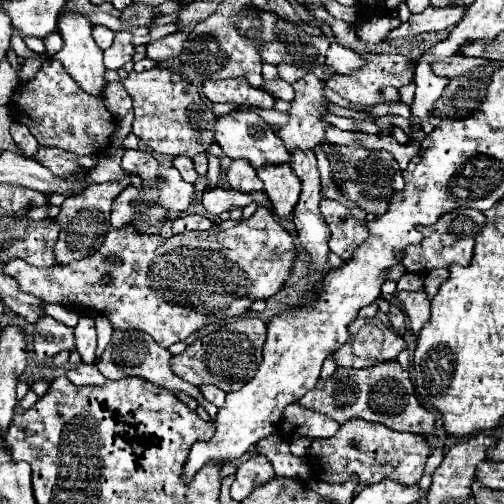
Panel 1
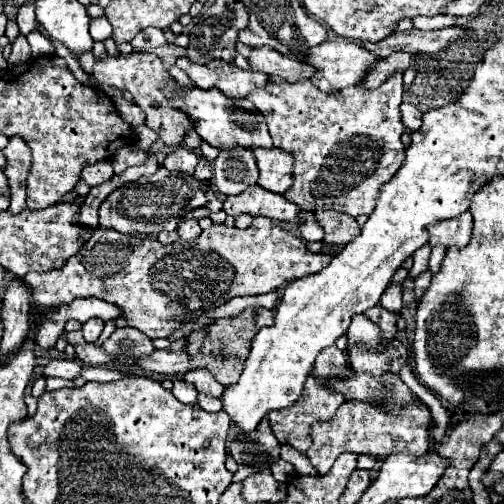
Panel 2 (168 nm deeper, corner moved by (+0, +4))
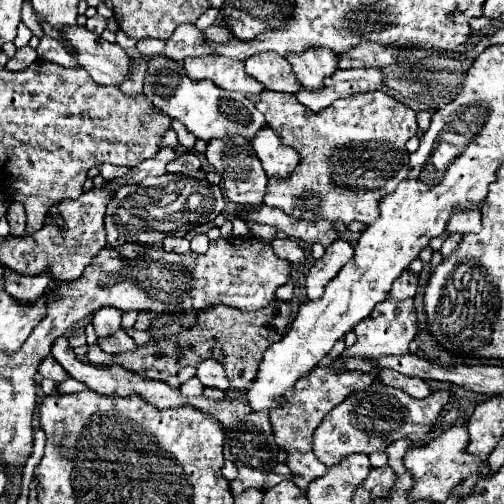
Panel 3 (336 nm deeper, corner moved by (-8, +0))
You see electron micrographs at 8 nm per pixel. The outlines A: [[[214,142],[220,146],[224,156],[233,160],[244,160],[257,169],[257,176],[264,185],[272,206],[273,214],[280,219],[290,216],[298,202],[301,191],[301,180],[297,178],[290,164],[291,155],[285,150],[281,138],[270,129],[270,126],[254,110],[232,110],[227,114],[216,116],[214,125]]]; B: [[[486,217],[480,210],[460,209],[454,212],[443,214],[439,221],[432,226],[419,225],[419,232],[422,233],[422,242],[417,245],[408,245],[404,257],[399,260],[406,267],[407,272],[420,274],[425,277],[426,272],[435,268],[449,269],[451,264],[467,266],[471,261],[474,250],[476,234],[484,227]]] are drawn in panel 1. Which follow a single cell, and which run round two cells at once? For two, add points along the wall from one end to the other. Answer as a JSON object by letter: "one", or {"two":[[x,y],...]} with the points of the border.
{"A":{"two":[[289,163],[268,163],[257,169]]},"B":"one"}

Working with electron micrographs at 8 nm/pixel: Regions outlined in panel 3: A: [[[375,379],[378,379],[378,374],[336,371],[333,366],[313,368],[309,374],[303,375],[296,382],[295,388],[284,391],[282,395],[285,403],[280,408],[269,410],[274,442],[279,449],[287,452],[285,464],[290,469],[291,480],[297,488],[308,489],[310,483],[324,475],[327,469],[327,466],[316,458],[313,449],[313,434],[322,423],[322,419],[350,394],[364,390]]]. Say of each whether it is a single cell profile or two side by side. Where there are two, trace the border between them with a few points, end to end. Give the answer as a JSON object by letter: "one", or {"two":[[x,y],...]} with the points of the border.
{"A":"one"}

